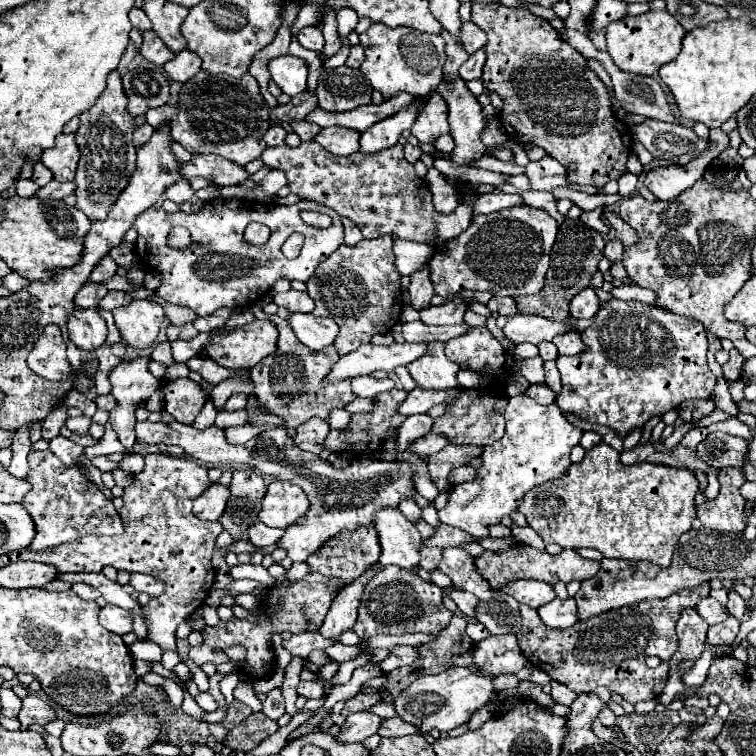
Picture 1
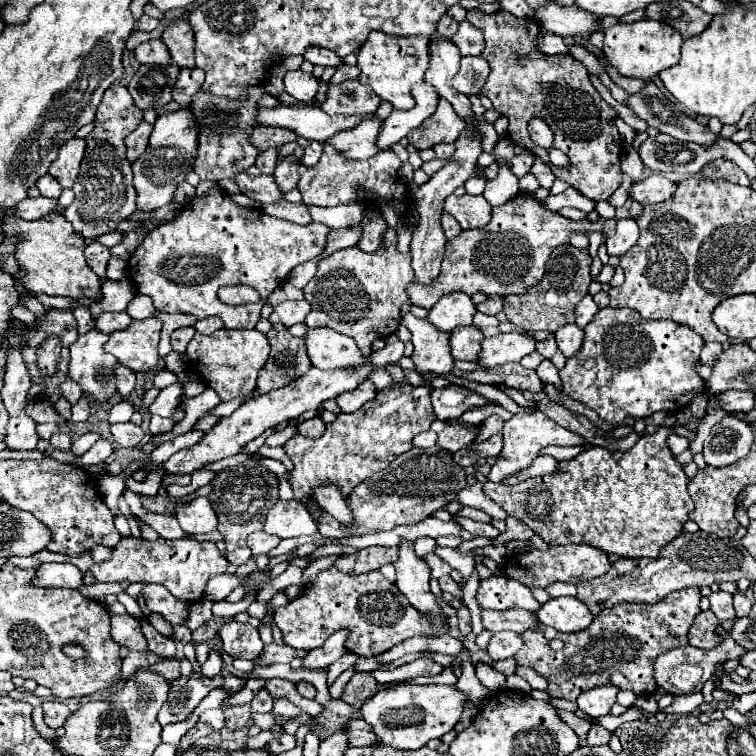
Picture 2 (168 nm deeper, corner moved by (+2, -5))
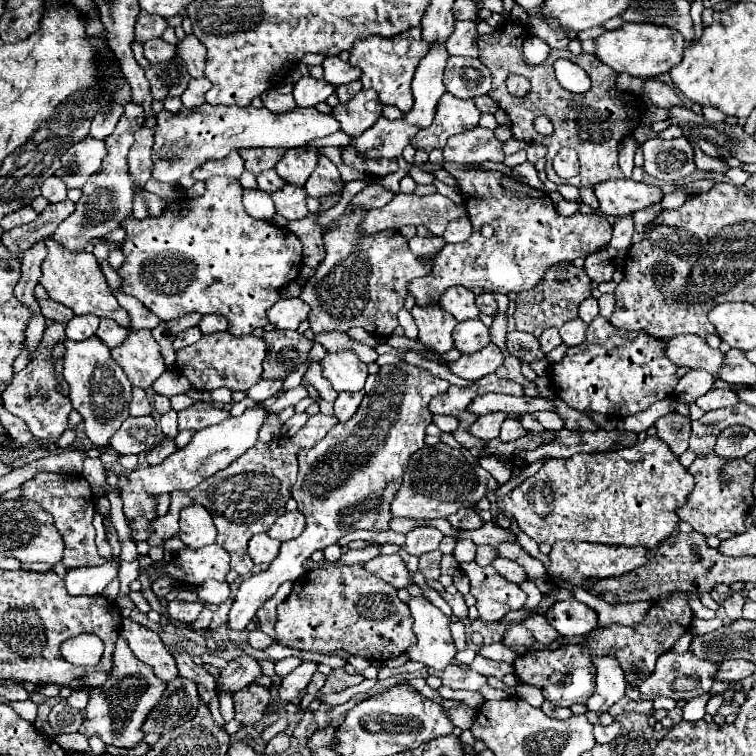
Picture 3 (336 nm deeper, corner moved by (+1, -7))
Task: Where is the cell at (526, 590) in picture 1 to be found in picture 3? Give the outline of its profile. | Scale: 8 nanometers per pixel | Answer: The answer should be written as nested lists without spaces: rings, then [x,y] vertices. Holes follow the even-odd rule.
[[[475,561],[459,563],[461,571],[471,579],[471,595],[477,599],[477,611],[483,621],[499,621],[509,611],[521,609],[527,595],[519,585],[509,583],[491,565],[479,567]]]

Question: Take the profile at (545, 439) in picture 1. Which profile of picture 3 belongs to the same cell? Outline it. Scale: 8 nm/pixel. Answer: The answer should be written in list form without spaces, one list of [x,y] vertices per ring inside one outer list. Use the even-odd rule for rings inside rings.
[[[417,527],[417,529],[407,533],[407,541],[405,541],[403,547],[409,555],[421,557],[423,553],[435,551],[439,547],[441,539],[443,539],[441,531],[437,531],[433,527]]]

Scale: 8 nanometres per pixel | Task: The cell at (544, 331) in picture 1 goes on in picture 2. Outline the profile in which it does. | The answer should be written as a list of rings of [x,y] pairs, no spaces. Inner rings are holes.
[[[500,333],[482,341],[482,353],[478,363],[484,367],[498,367],[508,361],[520,361],[536,349],[536,339],[528,333]]]

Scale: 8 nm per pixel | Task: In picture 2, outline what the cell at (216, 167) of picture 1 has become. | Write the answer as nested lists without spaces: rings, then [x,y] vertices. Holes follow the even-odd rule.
[[[246,171],[238,173],[234,183],[240,187],[240,191],[260,203],[274,203],[282,199],[282,193],[278,191],[278,185],[274,183],[272,175],[248,175]]]

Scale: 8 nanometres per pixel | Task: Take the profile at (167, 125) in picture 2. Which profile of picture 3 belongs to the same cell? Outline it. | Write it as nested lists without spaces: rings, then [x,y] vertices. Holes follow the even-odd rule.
[[[201,105],[201,107],[181,107],[177,113],[167,109],[157,113],[155,145],[153,145],[153,177],[175,185],[181,177],[191,175],[193,169],[209,159],[223,159],[231,149],[241,147],[277,147],[295,149],[303,147],[315,139],[327,137],[339,131],[339,123],[333,115],[323,115],[315,107],[297,107],[289,113],[275,115],[269,109],[255,107],[225,107],[225,105]]]

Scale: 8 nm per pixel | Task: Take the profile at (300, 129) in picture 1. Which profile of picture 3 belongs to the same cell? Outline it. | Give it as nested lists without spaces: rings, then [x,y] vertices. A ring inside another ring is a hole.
[[[325,155],[319,157],[319,163],[315,167],[315,171],[311,173],[311,177],[305,183],[305,189],[311,197],[315,199],[323,199],[327,195],[337,195],[343,189],[343,181],[339,175],[339,169],[331,163],[331,159],[327,159]]]

